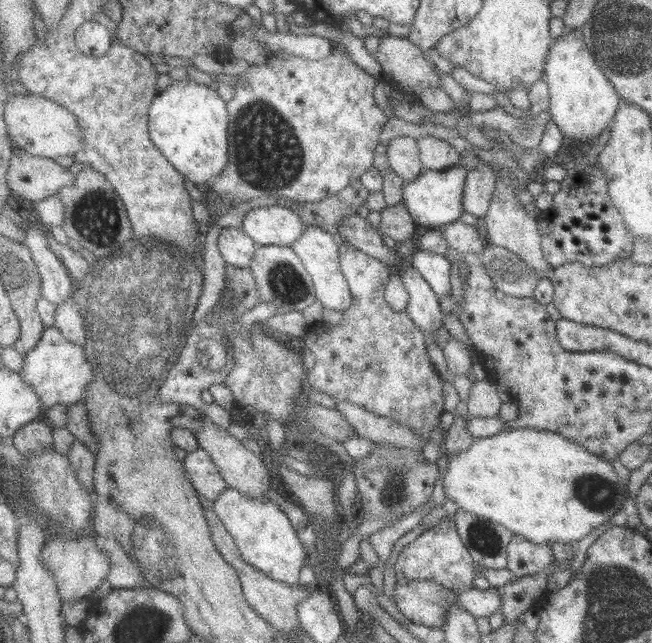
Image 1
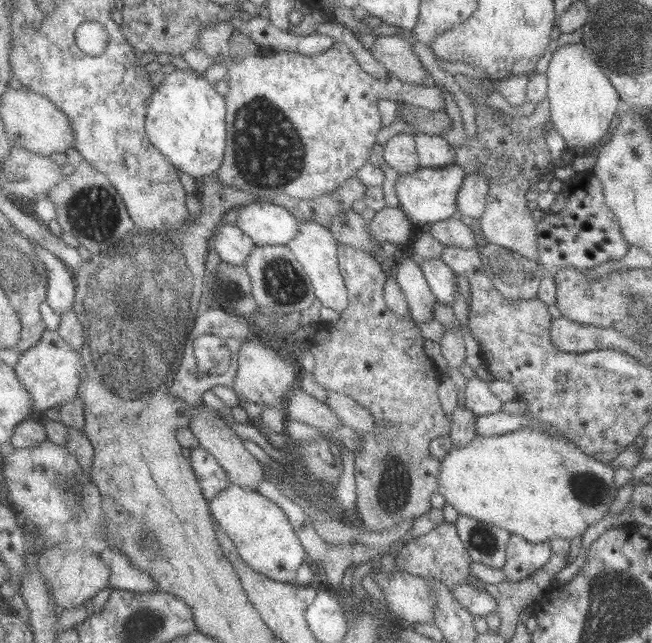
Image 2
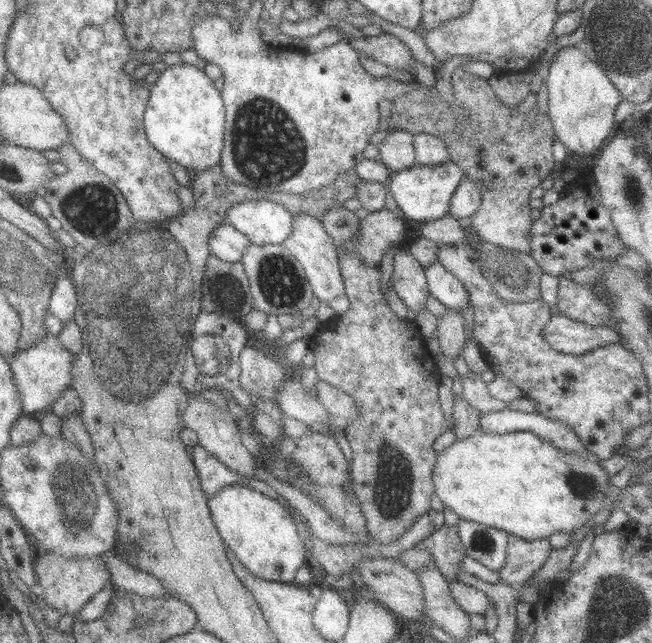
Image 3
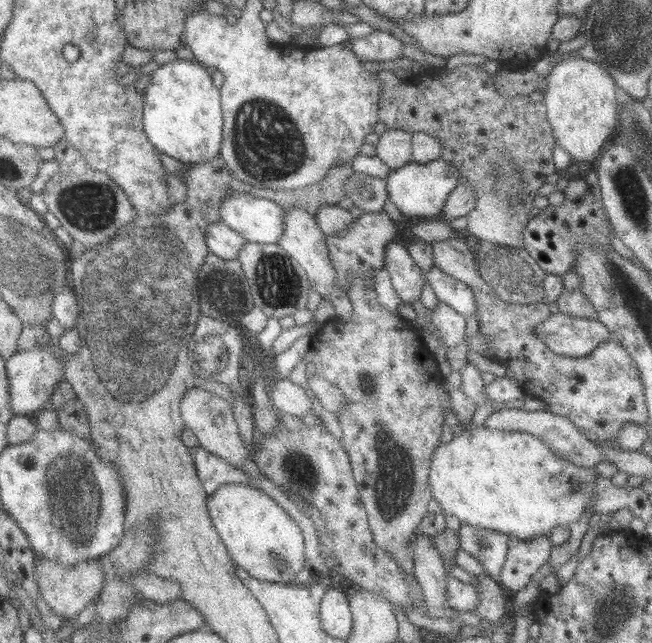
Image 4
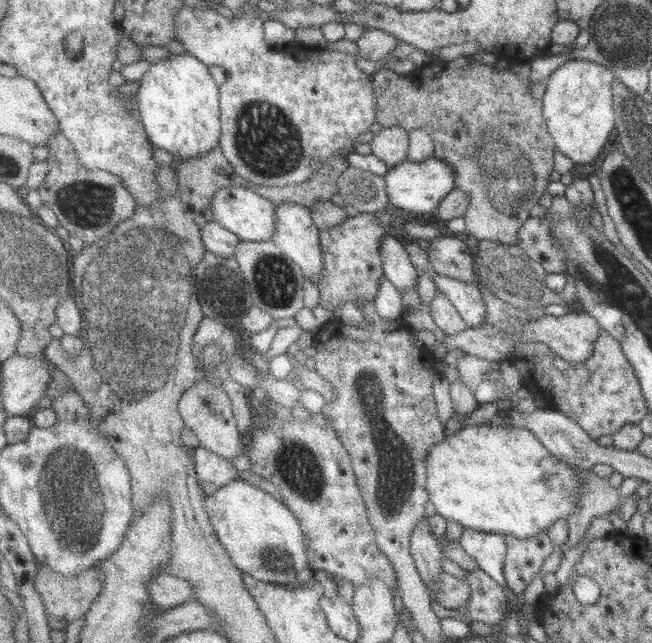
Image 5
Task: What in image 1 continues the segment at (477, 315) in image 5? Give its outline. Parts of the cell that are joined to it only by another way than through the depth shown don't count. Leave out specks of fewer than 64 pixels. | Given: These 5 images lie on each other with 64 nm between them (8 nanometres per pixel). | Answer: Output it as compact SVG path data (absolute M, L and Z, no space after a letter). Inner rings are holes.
M418 248L410 262L430 282L440 300L452 294L450 291L450 260L445 255L426 252Z

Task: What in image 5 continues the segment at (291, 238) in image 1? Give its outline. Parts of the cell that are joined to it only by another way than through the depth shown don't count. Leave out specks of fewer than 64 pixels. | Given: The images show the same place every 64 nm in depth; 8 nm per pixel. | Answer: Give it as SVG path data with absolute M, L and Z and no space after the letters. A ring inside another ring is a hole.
M226 187L216 193L215 212L216 221L232 230L248 242L268 242L274 240L279 232L280 206L262 193L246 187Z

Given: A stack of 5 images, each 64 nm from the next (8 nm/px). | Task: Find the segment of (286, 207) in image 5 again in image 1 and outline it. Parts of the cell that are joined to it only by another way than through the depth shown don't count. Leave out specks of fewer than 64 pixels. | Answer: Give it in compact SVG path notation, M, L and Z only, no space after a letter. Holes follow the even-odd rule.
M310 225L300 240L294 242L291 247L298 252L307 270L312 274L319 301L328 309L345 313L353 306L355 295L351 290L347 276L343 272L341 245L339 236L318 225Z

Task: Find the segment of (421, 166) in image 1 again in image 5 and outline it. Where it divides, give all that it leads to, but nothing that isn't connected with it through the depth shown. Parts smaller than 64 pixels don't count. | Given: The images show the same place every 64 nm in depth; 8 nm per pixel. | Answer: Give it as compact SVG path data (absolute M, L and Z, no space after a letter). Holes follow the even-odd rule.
M403 126L383 127L372 143L374 152L391 167L402 165L411 156L411 134Z

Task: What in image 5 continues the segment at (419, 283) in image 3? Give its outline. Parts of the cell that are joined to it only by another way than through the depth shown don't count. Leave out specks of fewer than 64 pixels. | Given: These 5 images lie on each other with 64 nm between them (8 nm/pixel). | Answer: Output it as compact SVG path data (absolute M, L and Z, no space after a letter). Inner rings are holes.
M394 234L384 239L383 260L387 278L402 294L411 289L417 290L420 270L412 263L404 242Z

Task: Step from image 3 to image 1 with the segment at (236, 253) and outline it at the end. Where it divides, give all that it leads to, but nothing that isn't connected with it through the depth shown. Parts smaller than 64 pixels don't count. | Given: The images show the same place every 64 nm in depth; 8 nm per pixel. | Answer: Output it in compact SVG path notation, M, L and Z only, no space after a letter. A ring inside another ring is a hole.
M226 227L219 236L219 248L227 265L251 268L257 246L256 240L243 227Z

